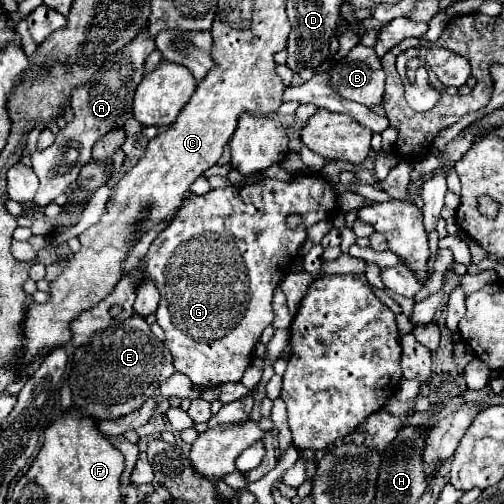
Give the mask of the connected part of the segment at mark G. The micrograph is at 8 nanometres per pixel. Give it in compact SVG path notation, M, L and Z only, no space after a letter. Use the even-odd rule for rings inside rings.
M296 175L292 181L264 179L262 185L212 189L206 195L184 199L176 219L150 247L146 273L142 273L142 281L154 279L162 295L156 321L164 331L164 345L174 357L174 369L188 375L198 389L220 387L228 381L238 383L252 365L256 341L272 323L274 289L294 263L294 257L298 257L306 241L306 227L330 219L334 211L338 211L338 199L332 185L320 175ZM290 213L302 217L300 227L288 229L286 217Z

